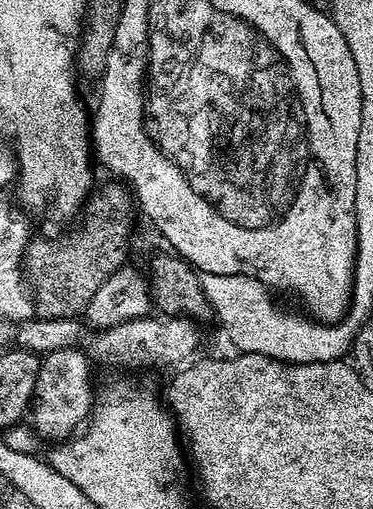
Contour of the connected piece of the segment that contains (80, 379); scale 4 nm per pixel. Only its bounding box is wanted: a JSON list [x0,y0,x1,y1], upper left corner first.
[31,347,93,436]

